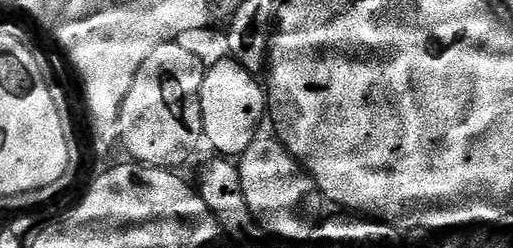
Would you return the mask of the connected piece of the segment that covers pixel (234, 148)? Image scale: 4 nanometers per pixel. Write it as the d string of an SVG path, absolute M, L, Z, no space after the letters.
M233 59L223 60L211 66L205 74L203 92L201 93L201 107L203 108L204 134L206 143L212 145L218 155L228 158L239 158L260 135L258 130L268 113L268 93L260 79L249 72Z

